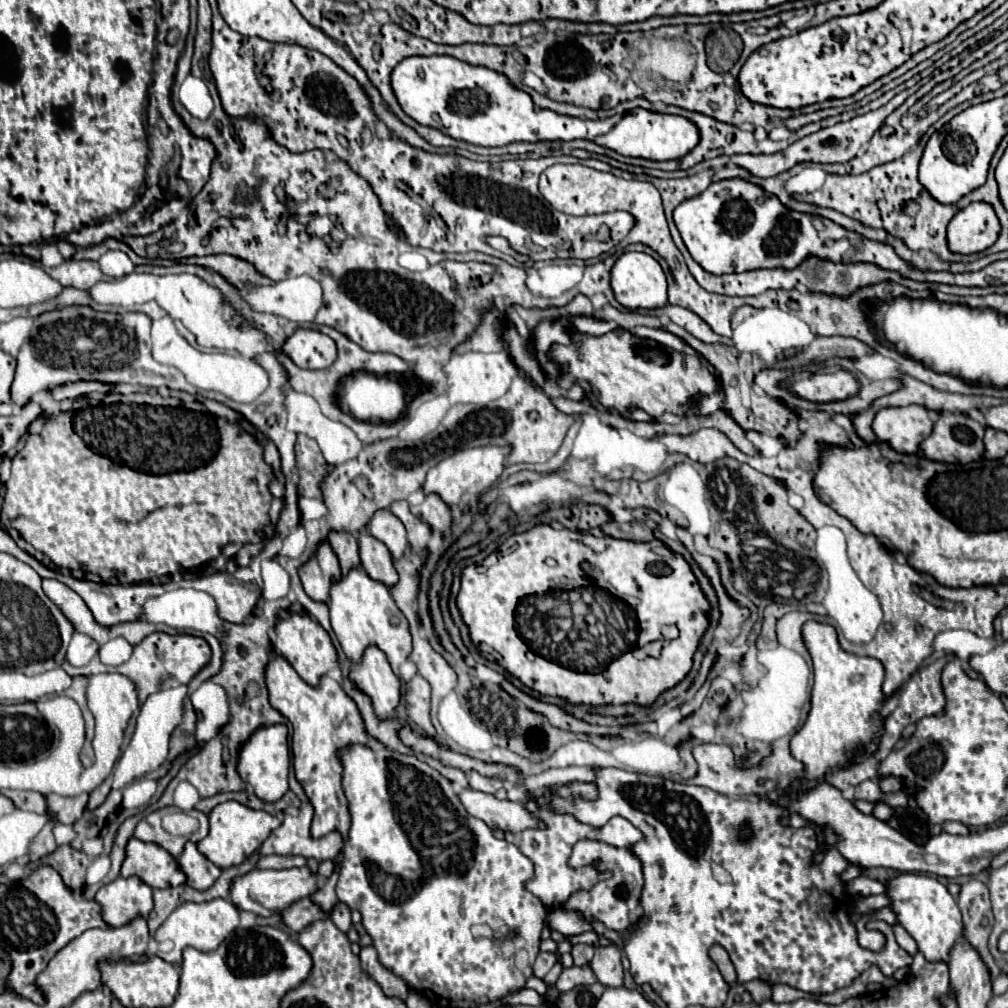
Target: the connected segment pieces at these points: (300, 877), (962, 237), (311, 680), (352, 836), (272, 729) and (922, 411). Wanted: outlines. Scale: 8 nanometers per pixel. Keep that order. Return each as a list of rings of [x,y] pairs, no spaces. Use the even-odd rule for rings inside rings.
[[[292,867],[292,869],[252,869],[246,875],[238,875],[232,879],[230,885],[230,899],[232,903],[242,909],[256,913],[258,917],[270,917],[274,913],[284,911],[288,905],[292,905],[298,899],[310,897],[318,889],[316,877],[310,873],[308,867]]]
[[[984,201],[970,203],[960,209],[948,225],[948,245],[954,253],[980,253],[996,243],[1000,235],[1000,221],[992,205]]]
[[[288,613],[286,617],[280,617],[272,629],[272,647],[274,651],[278,649],[278,653],[288,661],[292,661],[292,667],[296,673],[300,673],[300,677],[304,677],[304,681],[308,681],[308,685],[318,685],[320,677],[338,665],[338,655],[330,635],[310,615]]]
[[[348,745],[344,749],[338,751],[338,759],[342,763],[342,787],[348,799],[348,807],[350,807],[350,831],[348,837],[344,841],[344,849],[342,849],[342,861],[340,861],[340,873],[338,873],[338,883],[336,883],[336,897],[338,901],[346,903],[352,909],[358,909],[362,913],[362,925],[366,927],[366,931],[372,937],[372,945],[378,951],[378,959],[380,963],[392,971],[394,975],[398,975],[400,979],[404,979],[414,991],[422,991],[422,995],[430,1001],[430,1003],[482,1003],[484,999],[500,999],[506,993],[524,987],[526,979],[532,975],[532,965],[534,959],[538,955],[538,945],[540,945],[540,933],[542,927],[546,925],[546,907],[542,905],[542,901],[528,893],[524,889],[524,881],[532,879],[532,861],[528,861],[528,857],[524,857],[516,845],[504,841],[504,839],[496,839],[492,835],[492,829],[466,813],[464,805],[460,805],[460,799],[456,795],[456,791],[452,789],[452,783],[442,777],[436,769],[432,769],[430,765],[426,765],[424,761],[418,761],[416,755],[402,755],[396,751],[386,749],[384,745]]]
[[[284,723],[260,727],[252,731],[248,741],[240,745],[238,773],[242,781],[262,801],[278,801],[288,791],[288,769],[290,769],[290,751],[288,751],[288,729]]]
[[[922,405],[880,409],[872,421],[876,437],[900,453],[918,453],[918,445],[932,433],[932,425],[928,409]]]

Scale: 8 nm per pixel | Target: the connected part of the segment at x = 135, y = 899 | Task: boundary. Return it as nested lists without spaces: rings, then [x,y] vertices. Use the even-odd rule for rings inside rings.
[[[118,877],[108,885],[102,885],[94,897],[102,907],[102,917],[108,925],[120,927],[132,921],[136,915],[148,917],[152,911],[152,889],[138,877]]]

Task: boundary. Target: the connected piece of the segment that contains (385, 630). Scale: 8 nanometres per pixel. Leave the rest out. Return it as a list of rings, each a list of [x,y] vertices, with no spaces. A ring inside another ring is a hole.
[[[362,567],[350,569],[338,581],[332,581],[328,607],[332,629],[348,659],[360,661],[364,649],[368,645],[376,645],[388,655],[392,669],[398,673],[398,667],[406,661],[408,653],[412,651],[412,637],[406,617],[400,613],[396,601],[390,595],[390,589],[384,583],[372,581]]]

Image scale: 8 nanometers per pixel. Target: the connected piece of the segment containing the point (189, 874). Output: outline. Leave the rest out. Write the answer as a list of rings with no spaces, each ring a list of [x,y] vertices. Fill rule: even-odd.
[[[186,841],[182,855],[178,857],[178,869],[184,871],[186,883],[194,889],[208,889],[220,875],[220,867],[212,865],[192,841]]]

